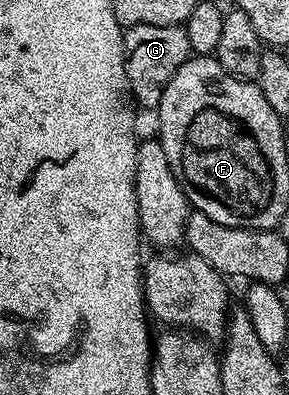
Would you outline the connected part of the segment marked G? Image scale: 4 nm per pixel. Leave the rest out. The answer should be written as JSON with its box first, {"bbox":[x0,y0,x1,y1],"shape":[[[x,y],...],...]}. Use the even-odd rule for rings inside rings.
{"bbox":[124,25,192,108],"shape":[[[136,25],[125,32],[124,46],[126,48],[126,76],[130,82],[130,92],[134,94],[137,106],[139,108],[157,108],[160,97],[164,93],[168,81],[176,73],[176,69],[180,69],[180,65],[184,65],[184,61],[191,58],[192,52],[185,26]]]}

